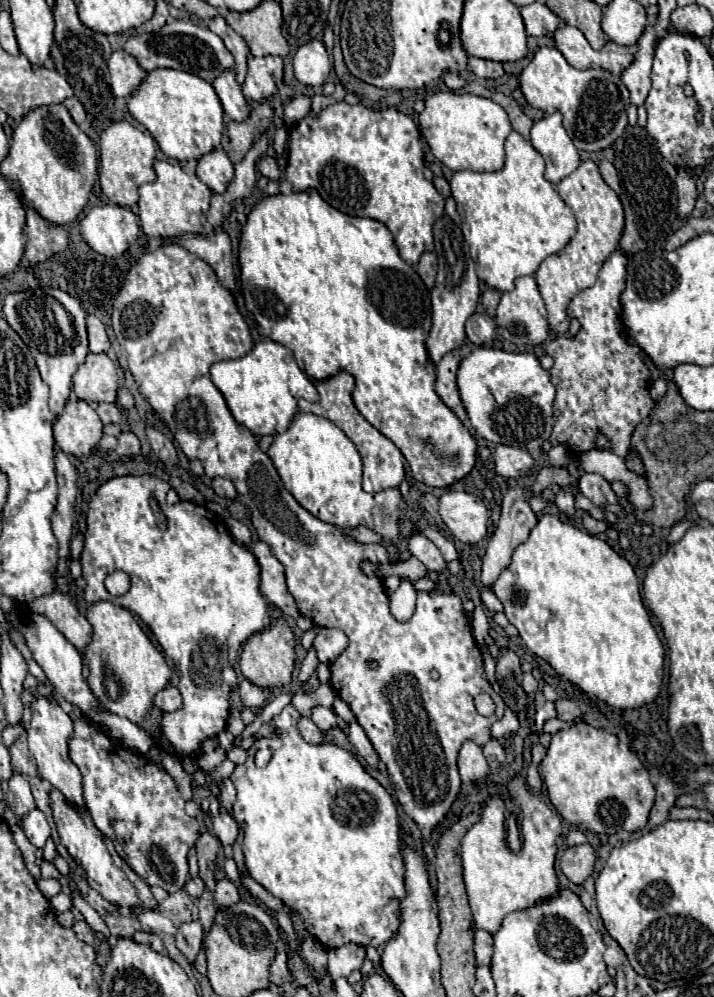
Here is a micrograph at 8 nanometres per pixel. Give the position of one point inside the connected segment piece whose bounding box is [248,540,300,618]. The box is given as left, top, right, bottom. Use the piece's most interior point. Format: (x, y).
(273, 586)

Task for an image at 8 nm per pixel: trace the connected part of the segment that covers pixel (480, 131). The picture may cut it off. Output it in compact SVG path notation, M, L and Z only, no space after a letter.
M436 92L426 98L426 108L420 114L420 132L432 154L452 172L498 172L504 166L504 142L512 126L504 108L488 98L464 92Z

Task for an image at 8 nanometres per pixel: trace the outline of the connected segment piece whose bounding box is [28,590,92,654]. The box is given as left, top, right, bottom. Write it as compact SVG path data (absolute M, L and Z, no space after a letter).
M54 590L50 596L42 596L36 598L28 610L32 614L40 614L46 616L58 632L62 632L66 636L66 640L80 652L84 654L86 646L90 644L90 636L92 636L92 624L88 620L82 618L82 614L76 610L76 606L72 604L68 594L62 594L58 590Z

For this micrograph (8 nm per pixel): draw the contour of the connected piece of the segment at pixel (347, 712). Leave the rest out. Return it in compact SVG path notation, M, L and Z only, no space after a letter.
M336 698L336 700L334 700L334 706L332 706L332 708L334 708L334 712L336 712L336 714L338 714L342 720L346 720L348 724L354 720L354 714L352 714L350 706L348 706L348 704L346 704L342 698Z

